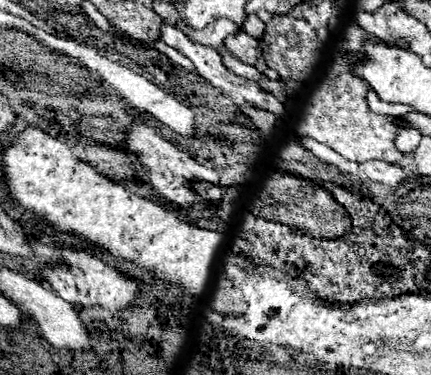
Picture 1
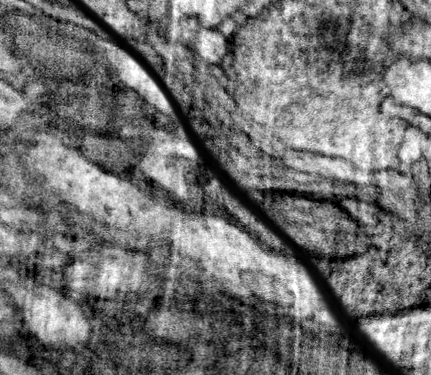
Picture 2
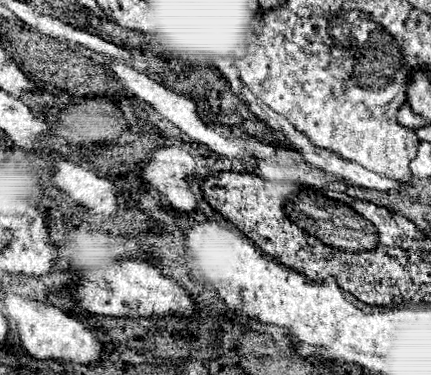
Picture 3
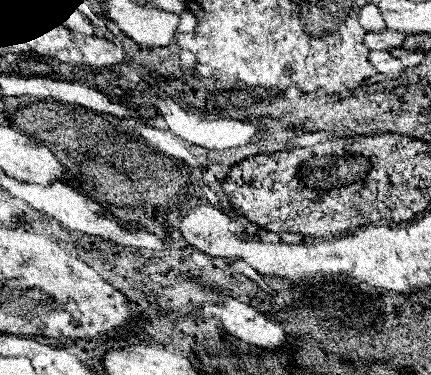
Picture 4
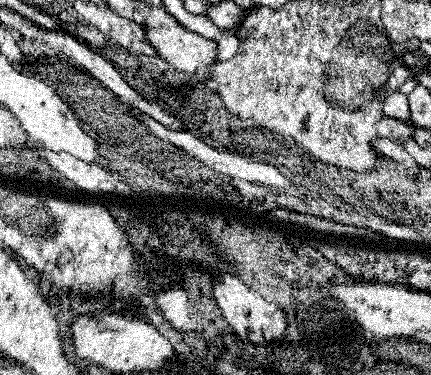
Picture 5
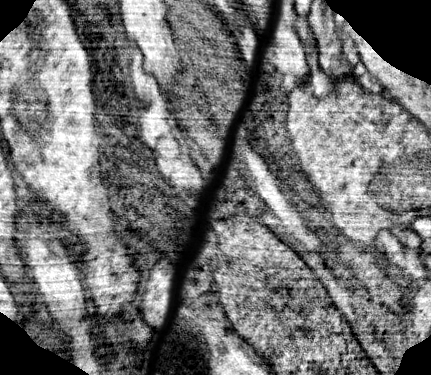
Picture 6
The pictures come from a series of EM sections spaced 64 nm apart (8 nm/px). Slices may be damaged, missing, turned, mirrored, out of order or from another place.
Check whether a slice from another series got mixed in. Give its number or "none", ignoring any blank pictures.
none

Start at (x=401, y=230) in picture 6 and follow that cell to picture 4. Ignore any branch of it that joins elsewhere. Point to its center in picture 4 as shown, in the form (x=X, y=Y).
(x=386, y=40)

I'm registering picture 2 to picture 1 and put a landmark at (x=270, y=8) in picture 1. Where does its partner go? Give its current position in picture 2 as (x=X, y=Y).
(x=240, y=9)

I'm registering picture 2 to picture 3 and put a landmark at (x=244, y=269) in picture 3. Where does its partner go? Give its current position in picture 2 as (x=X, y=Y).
(x=254, y=261)

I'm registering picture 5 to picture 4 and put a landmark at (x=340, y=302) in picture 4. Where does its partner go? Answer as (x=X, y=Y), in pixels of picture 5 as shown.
(x=326, y=338)

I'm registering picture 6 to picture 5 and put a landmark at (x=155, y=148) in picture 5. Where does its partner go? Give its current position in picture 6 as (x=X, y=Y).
(x=220, y=97)

